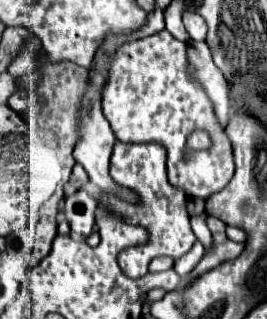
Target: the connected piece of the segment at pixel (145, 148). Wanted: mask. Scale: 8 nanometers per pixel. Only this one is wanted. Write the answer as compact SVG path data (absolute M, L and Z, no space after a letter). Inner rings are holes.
M116 142L114 152L110 156L110 178L118 186L138 192L140 202L138 204L122 204L122 200L118 200L118 196L106 196L102 192L100 200L98 200L100 208L110 210L116 216L122 216L122 220L126 220L126 224L140 224L142 228L146 228L146 232L150 236L150 240L146 244L140 244L140 246L134 246L134 248L124 248L118 254L118 266L132 280L138 280L138 278L146 276L148 264L150 264L152 258L156 258L156 256L180 258L196 242L196 236L190 228L190 214L188 214L188 208L186 208L188 196L186 196L186 192L176 190L174 186L170 186L166 161L166 149L156 143ZM128 168L130 168L130 172L128 172ZM132 168L134 168L134 172L132 172Z

